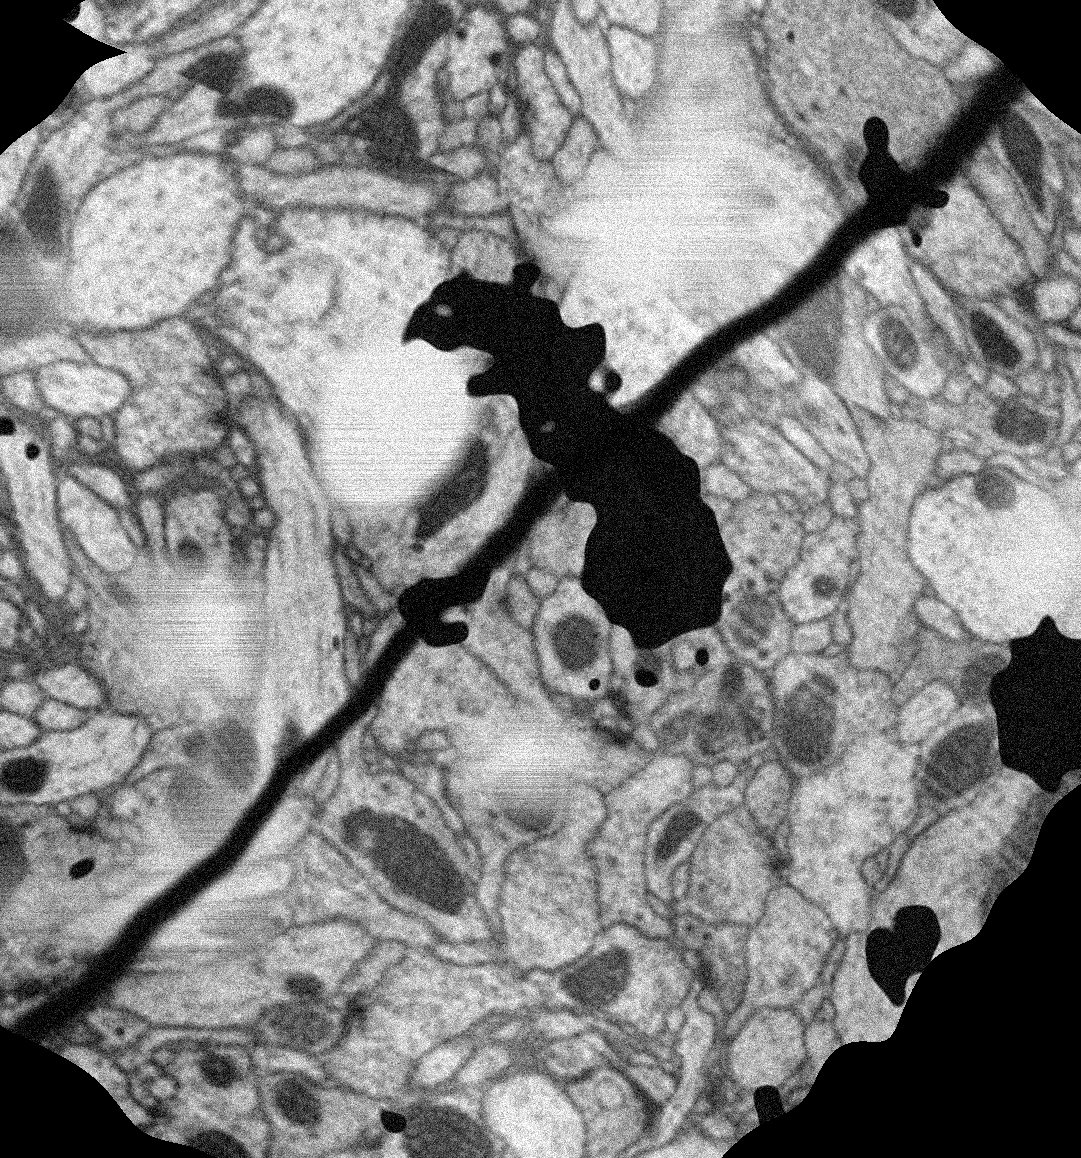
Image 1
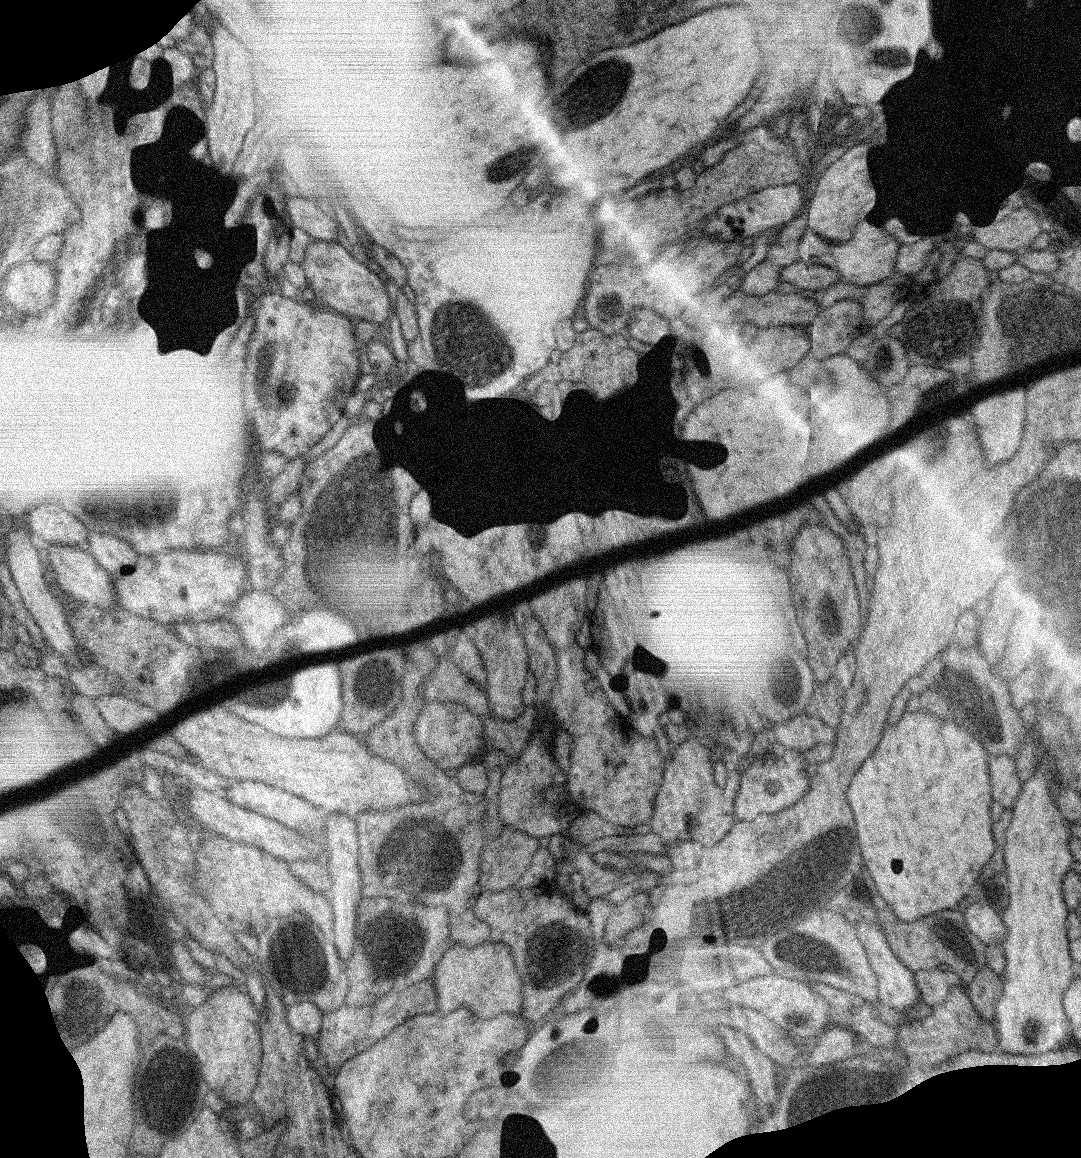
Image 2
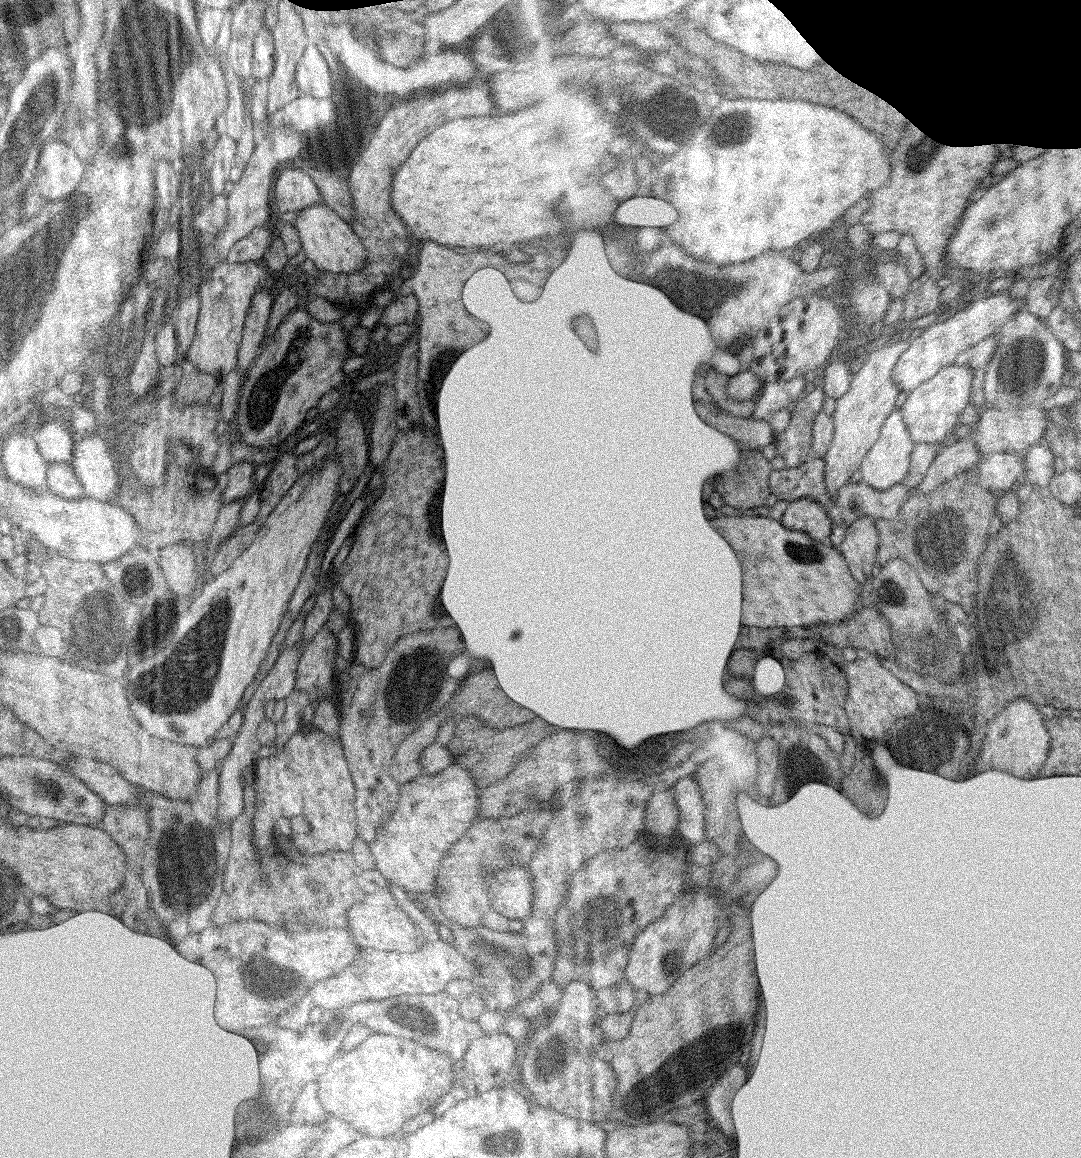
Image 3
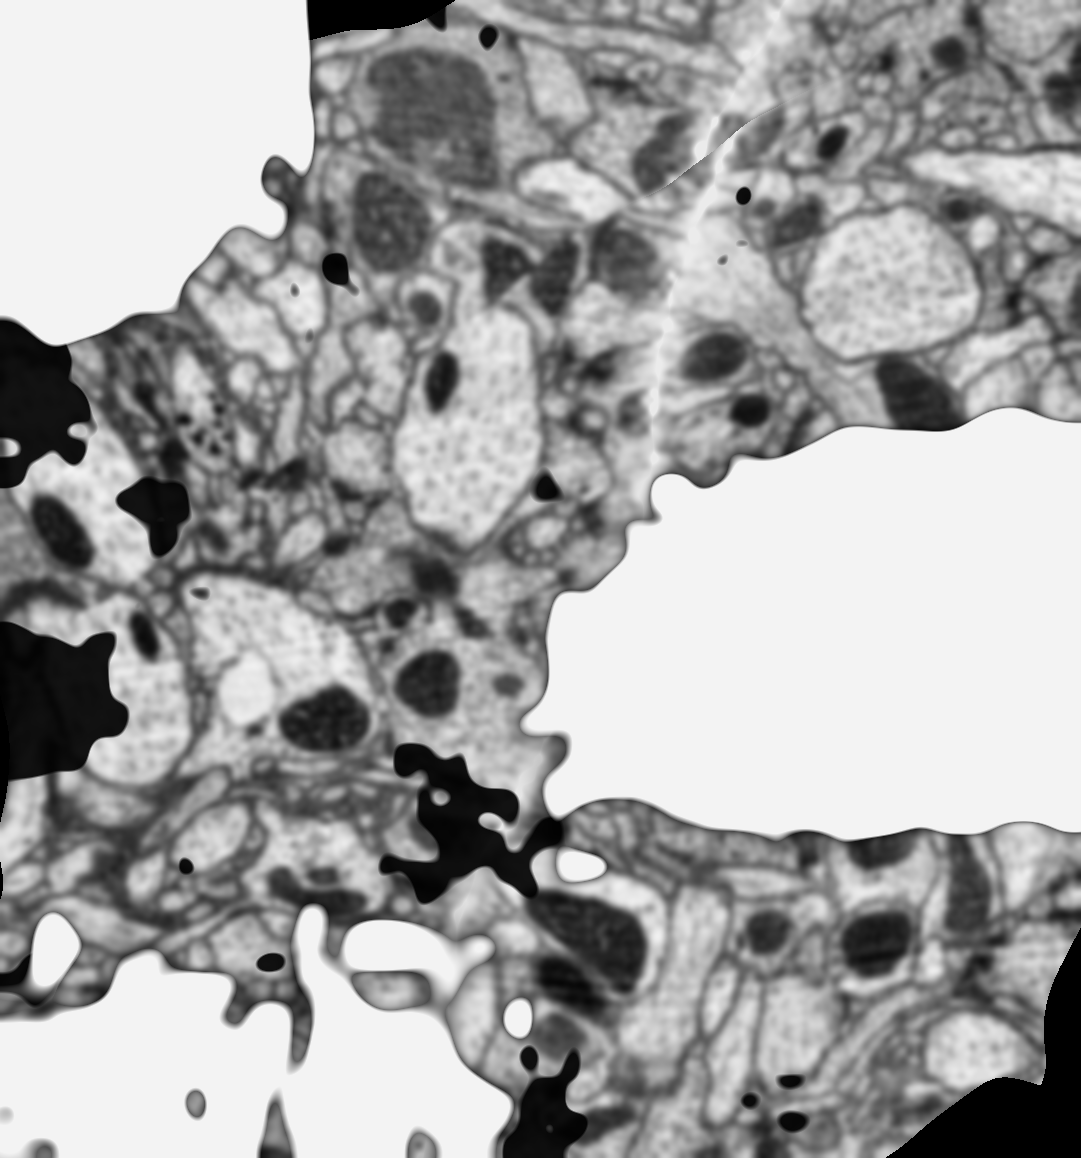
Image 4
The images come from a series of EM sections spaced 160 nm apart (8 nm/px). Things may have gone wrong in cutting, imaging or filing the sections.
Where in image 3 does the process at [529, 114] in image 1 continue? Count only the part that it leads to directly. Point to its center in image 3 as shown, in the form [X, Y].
[794, 444]

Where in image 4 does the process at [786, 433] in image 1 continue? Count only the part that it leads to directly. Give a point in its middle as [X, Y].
[684, 401]

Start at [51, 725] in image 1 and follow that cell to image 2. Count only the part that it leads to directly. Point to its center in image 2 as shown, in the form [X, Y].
[80, 578]

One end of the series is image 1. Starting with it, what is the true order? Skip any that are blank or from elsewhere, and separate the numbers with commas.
1, 3, 4, 2

